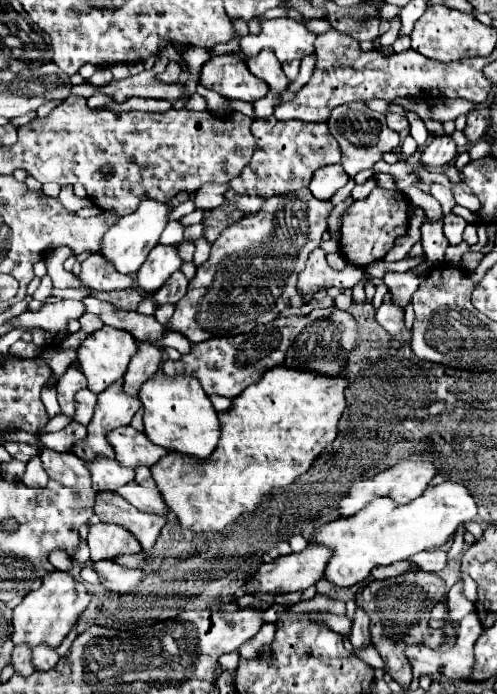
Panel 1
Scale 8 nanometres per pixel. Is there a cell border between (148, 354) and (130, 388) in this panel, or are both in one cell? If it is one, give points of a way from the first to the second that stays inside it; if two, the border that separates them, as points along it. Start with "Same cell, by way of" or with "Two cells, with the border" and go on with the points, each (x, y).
Same cell, by way of (139, 371)

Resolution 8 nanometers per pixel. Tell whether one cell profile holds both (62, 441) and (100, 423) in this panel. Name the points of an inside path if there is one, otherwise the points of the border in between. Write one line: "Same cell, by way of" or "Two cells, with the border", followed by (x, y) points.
Two cells, with the border (71, 451), (72, 447), (78, 441), (81, 441), (86, 438), (88, 433), (87, 427)

